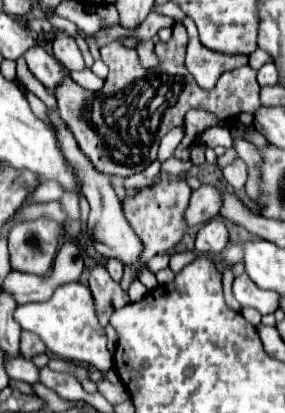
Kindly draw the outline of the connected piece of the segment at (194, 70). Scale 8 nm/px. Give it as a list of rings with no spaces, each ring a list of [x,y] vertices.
[[[185,18],[183,24],[187,28],[189,38],[185,62],[187,62],[187,70],[193,74],[199,88],[211,90],[213,86],[205,86],[205,80],[215,82],[223,72],[229,72],[247,64],[247,58],[243,56],[227,56],[205,48],[199,42],[199,38],[195,38],[195,22],[191,22],[191,18]]]

